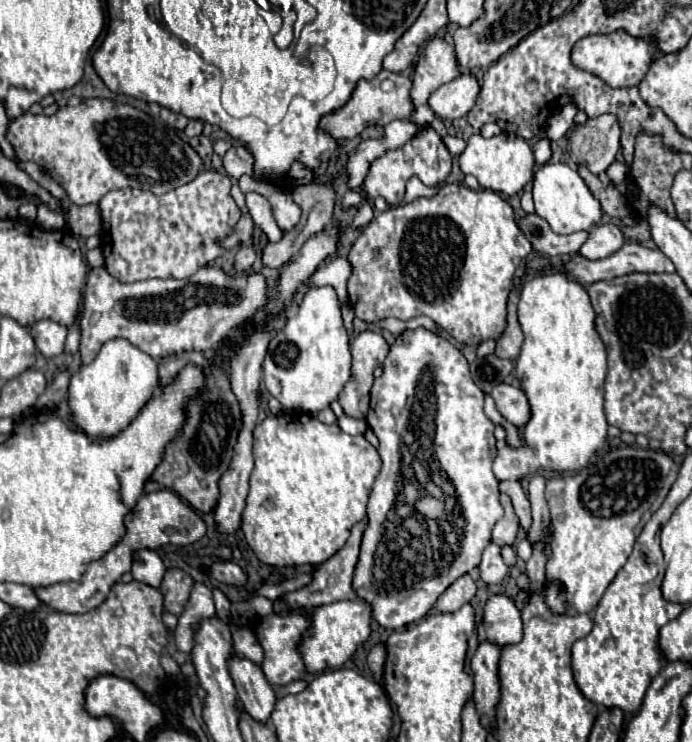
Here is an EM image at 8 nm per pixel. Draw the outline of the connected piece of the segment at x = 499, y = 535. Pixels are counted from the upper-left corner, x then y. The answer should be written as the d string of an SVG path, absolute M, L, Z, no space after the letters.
M500 495L500 503L504 507L504 517L498 521L498 525L492 531L492 541L500 547L504 545L514 545L518 537L518 517L514 513L514 507L510 505L508 495Z

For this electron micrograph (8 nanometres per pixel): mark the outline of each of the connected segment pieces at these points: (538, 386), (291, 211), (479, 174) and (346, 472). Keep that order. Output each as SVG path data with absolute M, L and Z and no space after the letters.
M548 273L540 279L528 279L524 283L518 319L524 333L524 345L516 361L516 377L530 403L530 419L524 425L522 445L506 445L498 451L494 461L494 475L498 481L518 481L534 471L580 471L588 459L606 443L608 423L604 417L604 381L606 381L606 349L594 329L594 309L586 289L570 281L564 273Z
M250 175L240 177L240 189L242 193L256 191L264 195L274 211L274 219L282 231L292 231L296 223L300 221L300 207L294 203L292 193L276 183L256 183L258 179L252 179Z
M474 133L466 141L466 149L460 153L458 165L464 173L474 175L484 189L492 189L502 195L516 195L532 179L534 155L530 143L522 141L522 137L502 133L498 137L484 139L480 133Z
M306 413L268 415L254 429L254 471L242 515L242 531L254 555L270 567L320 565L330 559L350 535L350 529L366 517L366 503L372 483L382 467L378 451L364 435L348 435L338 425L320 423Z

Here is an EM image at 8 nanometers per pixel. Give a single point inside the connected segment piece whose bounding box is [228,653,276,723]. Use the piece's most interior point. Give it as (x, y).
(257, 697)

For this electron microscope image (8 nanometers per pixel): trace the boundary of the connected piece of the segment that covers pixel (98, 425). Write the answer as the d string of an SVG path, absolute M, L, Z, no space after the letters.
M110 339L102 345L94 361L82 365L70 379L68 407L70 419L88 435L112 439L124 431L152 399L158 389L158 363L126 339Z

